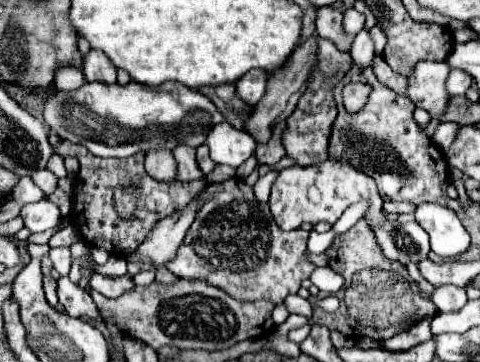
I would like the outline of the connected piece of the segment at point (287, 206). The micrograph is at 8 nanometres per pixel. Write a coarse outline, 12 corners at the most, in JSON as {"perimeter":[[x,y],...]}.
{"perimeter":[[326,159],[282,169],[268,203],[282,231],[334,225],[346,207],[382,225],[374,179]]}

